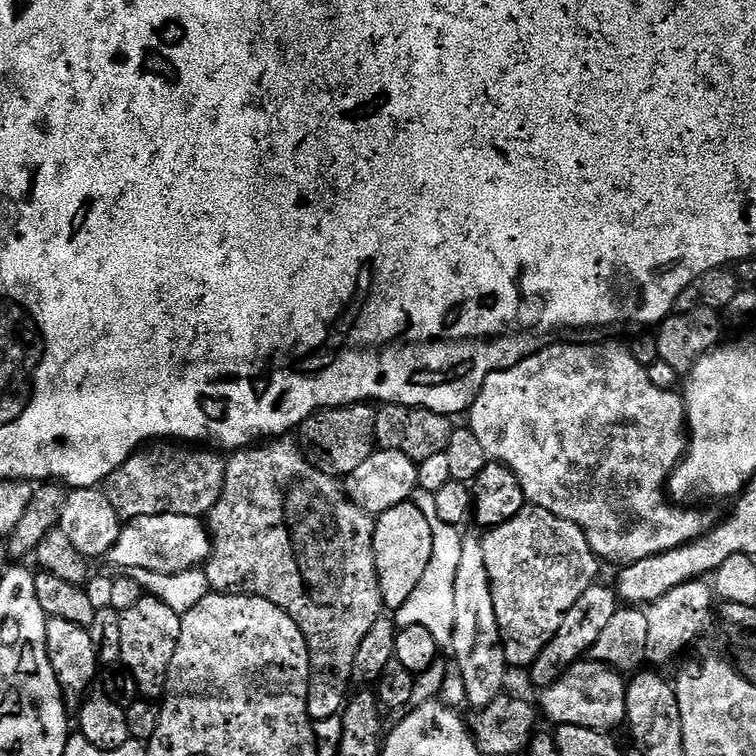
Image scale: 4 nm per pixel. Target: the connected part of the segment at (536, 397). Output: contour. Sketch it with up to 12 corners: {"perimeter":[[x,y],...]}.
{"perimeter":[[557,342],[470,409],[531,507],[615,566],[704,535],[684,398]]}

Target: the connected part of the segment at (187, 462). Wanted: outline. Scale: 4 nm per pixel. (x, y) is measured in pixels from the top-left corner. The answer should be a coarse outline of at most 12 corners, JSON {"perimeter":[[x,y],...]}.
{"perimeter":[[180,442],[141,447],[102,485],[125,521],[207,517],[226,460]]}

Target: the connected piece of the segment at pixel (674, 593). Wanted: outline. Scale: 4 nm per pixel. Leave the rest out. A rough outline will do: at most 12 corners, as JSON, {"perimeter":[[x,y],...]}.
{"perimeter":[[707,579],[647,605],[646,661],[672,664],[713,615]]}

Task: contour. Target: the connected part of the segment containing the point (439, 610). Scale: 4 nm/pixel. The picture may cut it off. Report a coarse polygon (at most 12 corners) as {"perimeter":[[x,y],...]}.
{"perimeter":[[434,492],[411,503],[426,514],[434,554],[422,582],[395,609],[397,629],[426,626],[448,646],[462,532],[438,518]]}

